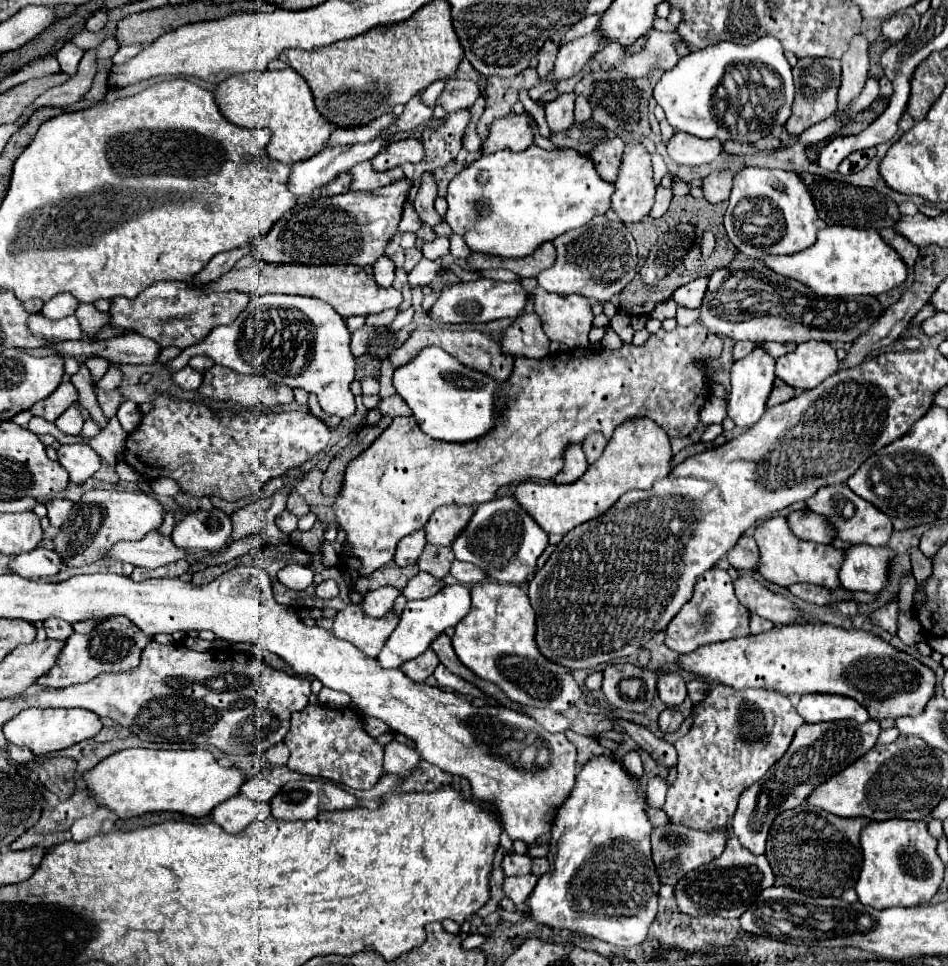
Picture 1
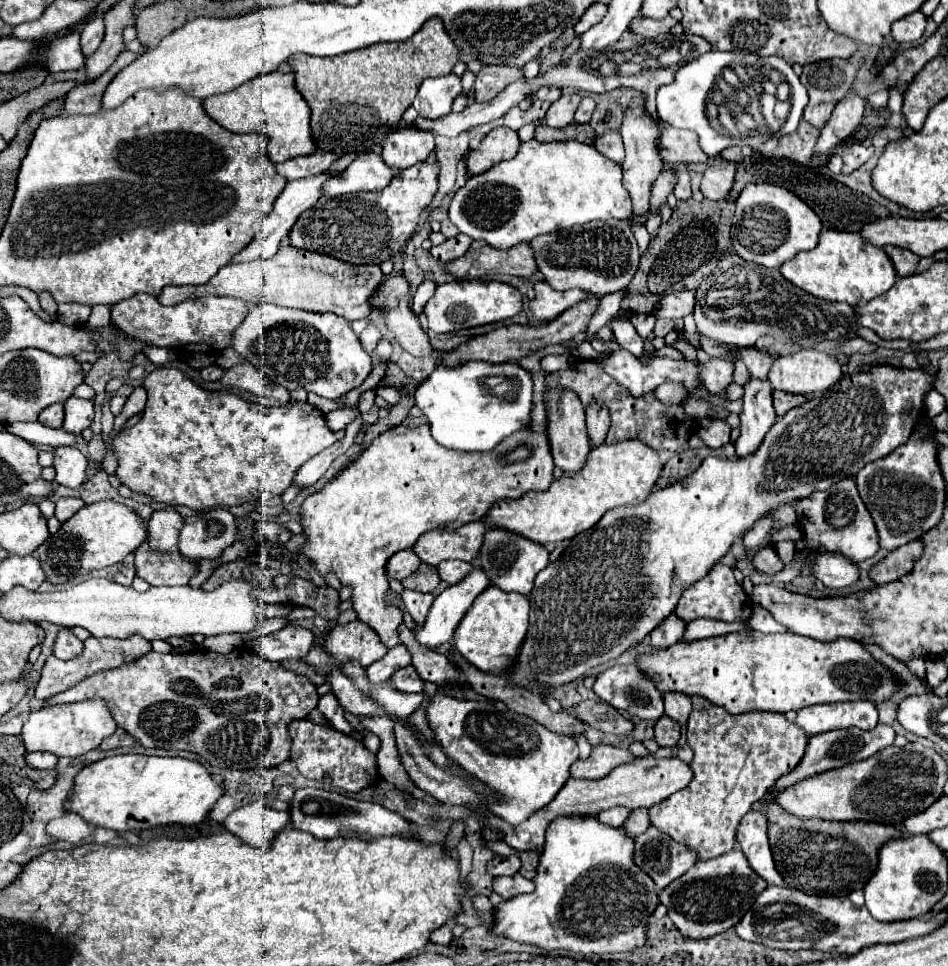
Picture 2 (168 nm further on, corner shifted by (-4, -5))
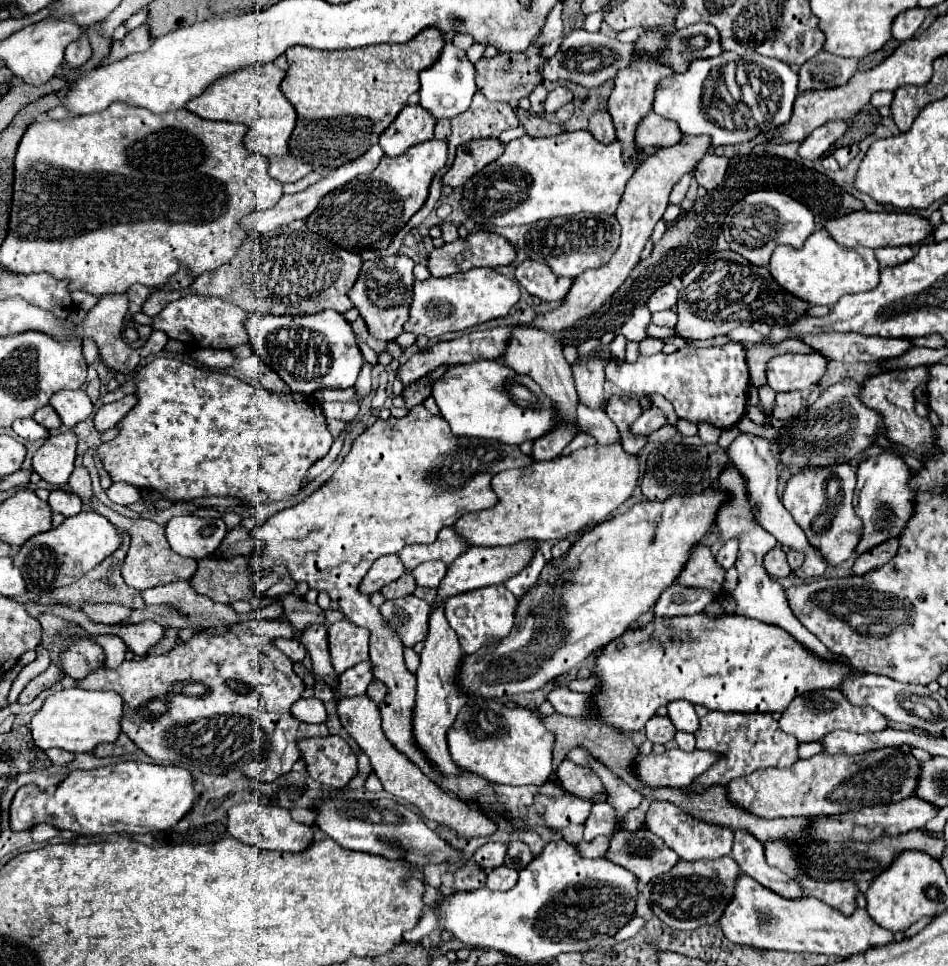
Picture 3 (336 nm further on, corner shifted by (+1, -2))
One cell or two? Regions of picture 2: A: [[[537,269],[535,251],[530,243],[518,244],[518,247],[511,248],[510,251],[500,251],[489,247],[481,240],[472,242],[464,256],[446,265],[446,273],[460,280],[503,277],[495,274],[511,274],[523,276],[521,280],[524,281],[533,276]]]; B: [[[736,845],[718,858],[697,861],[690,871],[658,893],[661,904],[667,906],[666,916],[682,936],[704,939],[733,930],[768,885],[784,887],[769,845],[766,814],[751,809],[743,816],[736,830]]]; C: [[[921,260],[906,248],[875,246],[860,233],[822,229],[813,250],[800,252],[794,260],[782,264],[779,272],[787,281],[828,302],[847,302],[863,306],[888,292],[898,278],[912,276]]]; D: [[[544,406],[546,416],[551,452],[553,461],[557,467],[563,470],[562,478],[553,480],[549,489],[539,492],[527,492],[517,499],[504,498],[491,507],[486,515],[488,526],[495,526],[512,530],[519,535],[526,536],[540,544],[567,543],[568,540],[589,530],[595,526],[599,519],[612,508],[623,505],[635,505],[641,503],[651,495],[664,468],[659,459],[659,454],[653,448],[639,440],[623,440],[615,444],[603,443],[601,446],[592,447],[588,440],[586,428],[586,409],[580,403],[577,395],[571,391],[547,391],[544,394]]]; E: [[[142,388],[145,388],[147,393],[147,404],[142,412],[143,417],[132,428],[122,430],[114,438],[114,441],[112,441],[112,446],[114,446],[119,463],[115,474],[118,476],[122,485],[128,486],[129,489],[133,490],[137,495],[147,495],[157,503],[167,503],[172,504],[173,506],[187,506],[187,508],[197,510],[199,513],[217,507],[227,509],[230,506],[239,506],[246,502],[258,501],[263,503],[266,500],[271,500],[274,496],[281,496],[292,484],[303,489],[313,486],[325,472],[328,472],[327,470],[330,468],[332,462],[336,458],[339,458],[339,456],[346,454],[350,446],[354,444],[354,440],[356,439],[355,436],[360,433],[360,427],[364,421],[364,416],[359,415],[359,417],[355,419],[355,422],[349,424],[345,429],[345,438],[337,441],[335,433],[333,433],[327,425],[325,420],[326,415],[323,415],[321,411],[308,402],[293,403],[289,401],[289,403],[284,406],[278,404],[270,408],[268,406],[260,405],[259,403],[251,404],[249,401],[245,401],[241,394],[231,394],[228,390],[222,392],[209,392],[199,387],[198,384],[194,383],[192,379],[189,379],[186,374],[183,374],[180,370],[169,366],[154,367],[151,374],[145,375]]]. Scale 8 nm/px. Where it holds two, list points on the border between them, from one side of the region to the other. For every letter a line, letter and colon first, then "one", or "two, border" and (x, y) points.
A: one
B: two, border (738, 846), (750, 866), (768, 884)
C: two, border (884, 247), (884, 252), (891, 260), (899, 277)
D: two, border (592, 447), (586, 457), (585, 464), (580, 470), (569, 474), (567, 472), (564, 473)
E: two, border (337, 441), (311, 457), (294, 474), (291, 480), (292, 483)

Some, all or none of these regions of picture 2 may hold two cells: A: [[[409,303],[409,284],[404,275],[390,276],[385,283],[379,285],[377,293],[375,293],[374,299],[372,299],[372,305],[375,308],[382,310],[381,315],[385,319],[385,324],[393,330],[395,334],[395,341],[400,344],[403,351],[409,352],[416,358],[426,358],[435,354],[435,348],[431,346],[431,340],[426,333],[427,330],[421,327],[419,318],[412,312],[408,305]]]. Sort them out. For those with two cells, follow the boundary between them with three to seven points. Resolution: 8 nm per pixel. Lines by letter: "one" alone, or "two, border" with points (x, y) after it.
A: one

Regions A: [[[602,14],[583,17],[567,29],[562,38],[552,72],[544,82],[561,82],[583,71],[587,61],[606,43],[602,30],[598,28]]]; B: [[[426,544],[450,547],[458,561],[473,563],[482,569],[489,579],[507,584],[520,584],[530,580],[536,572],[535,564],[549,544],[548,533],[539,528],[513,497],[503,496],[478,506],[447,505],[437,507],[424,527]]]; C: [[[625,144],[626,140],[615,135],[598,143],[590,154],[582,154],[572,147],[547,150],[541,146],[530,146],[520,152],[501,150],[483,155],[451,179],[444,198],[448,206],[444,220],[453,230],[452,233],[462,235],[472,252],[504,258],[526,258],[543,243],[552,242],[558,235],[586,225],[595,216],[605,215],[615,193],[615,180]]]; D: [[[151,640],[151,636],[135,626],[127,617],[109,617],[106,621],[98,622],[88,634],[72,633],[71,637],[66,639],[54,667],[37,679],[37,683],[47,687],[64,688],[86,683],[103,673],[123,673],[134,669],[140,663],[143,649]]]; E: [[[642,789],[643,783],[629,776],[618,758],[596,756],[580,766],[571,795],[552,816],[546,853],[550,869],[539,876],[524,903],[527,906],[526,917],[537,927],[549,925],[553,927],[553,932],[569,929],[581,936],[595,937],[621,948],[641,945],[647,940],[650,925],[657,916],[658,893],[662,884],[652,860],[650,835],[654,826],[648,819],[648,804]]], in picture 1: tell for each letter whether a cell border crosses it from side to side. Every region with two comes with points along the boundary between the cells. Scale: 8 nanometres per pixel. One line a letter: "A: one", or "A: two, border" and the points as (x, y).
A: two, border (597, 28), (589, 34), (584, 34), (561, 43)
B: two, border (476, 506), (467, 524), (452, 542), (452, 547)
C: two, border (590, 153), (596, 172), (602, 178), (614, 184)
D: one
E: one

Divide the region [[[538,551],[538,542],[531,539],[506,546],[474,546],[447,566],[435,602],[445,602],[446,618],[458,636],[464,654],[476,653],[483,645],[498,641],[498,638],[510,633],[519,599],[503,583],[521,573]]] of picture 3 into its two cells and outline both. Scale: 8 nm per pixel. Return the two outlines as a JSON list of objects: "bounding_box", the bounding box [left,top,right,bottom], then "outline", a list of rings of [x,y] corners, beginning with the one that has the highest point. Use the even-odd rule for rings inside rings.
[{"bounding_box":[435,539,538,602],"outline":[[[524,539],[506,546],[469,547],[450,566],[447,566],[446,576],[438,586],[435,602],[449,600],[452,595],[464,591],[479,589],[488,585],[503,584],[521,573],[522,569],[525,569],[533,561],[538,551],[538,542],[531,539]]]},{"bounding_box":[445,584,519,654],"outline":[[[503,584],[464,591],[445,600],[446,618],[458,636],[460,648],[464,654],[476,653],[483,645],[506,637],[514,626],[514,612],[518,601],[519,599],[516,599],[514,594]]]}]

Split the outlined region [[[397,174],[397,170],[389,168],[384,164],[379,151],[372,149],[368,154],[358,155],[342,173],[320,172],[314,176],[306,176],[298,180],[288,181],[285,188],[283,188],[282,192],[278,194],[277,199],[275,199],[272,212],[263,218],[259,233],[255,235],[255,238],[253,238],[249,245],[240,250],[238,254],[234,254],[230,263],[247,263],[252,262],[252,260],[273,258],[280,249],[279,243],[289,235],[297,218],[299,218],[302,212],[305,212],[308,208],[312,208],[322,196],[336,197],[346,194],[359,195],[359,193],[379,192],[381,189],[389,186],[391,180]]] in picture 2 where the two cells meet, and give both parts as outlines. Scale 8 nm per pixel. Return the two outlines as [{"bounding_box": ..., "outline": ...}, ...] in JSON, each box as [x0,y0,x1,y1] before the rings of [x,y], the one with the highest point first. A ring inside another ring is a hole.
[{"bounding_box":[323,151,398,197],"outline":[[[379,151],[358,155],[353,162],[323,185],[324,195],[336,197],[346,194],[379,192],[389,186],[398,171],[384,164]]]},{"bounding_box":[230,172,339,263],"outline":[[[320,172],[314,176],[306,176],[298,180],[288,181],[285,188],[283,188],[282,192],[278,194],[277,199],[275,199],[272,212],[263,218],[259,233],[255,235],[255,238],[253,238],[249,245],[245,246],[243,250],[240,250],[238,254],[234,254],[230,263],[247,263],[252,262],[252,260],[273,258],[280,249],[279,243],[289,235],[297,218],[299,218],[302,212],[305,212],[308,208],[312,208],[324,196],[323,185],[326,185],[327,180],[331,180],[331,178],[335,178],[336,176],[339,176],[339,173]]]}]

